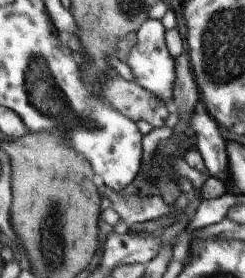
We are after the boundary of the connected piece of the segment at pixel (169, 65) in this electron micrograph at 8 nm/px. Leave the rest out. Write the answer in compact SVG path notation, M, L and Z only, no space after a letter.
M150 18L144 22L135 36L136 43L131 47L127 57L127 65L133 73L135 82L144 89L150 89L150 93L162 99L164 103L170 102L170 98L173 97L173 86L176 85L176 62L170 57L166 47L164 23L160 19Z

